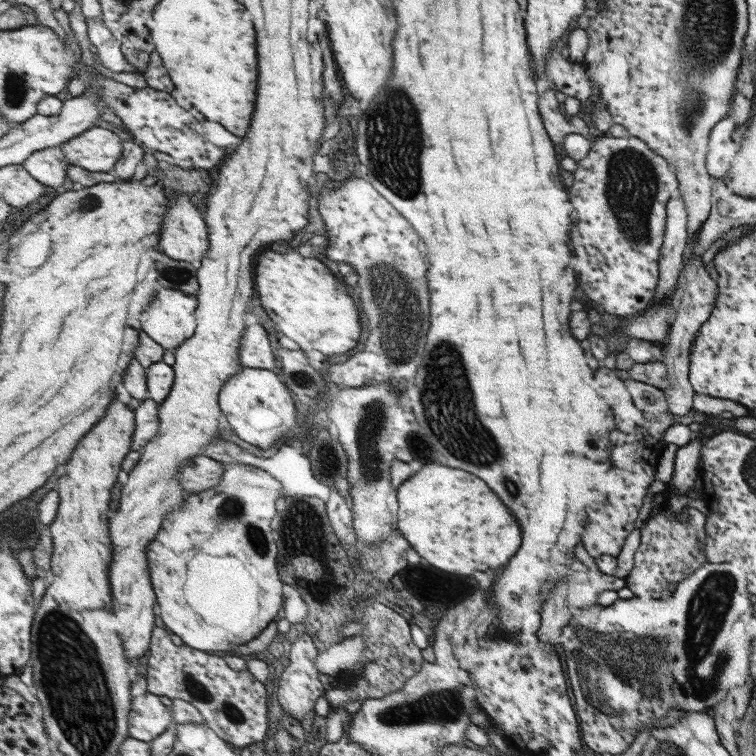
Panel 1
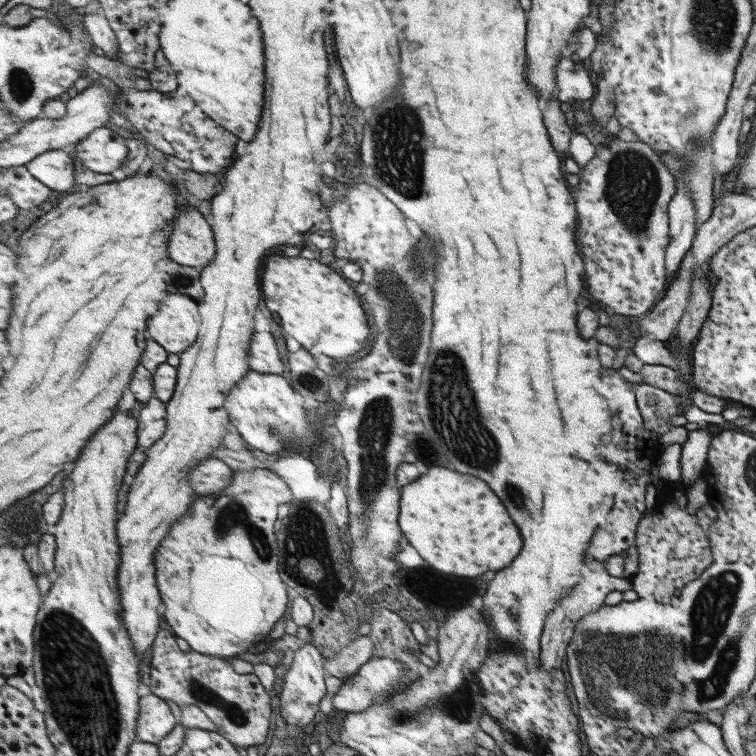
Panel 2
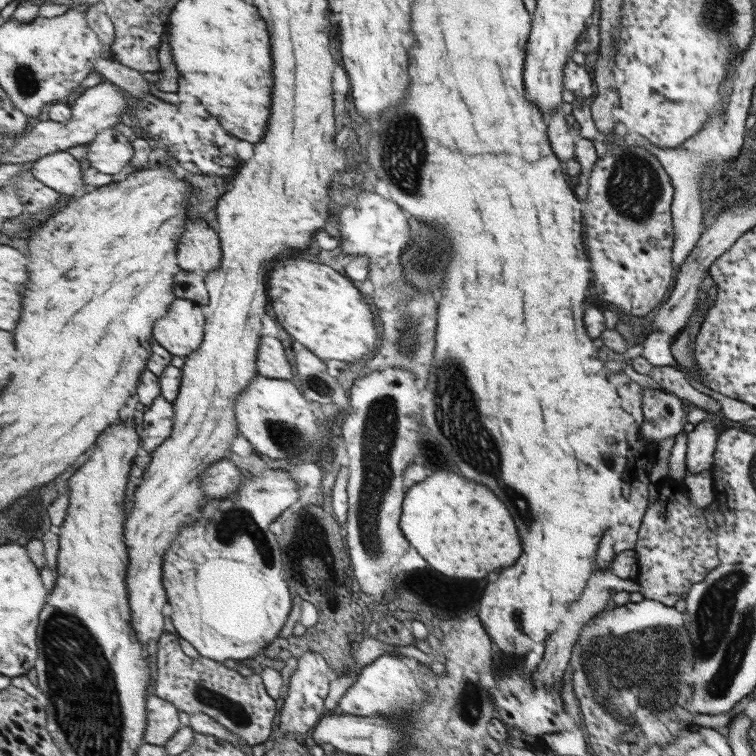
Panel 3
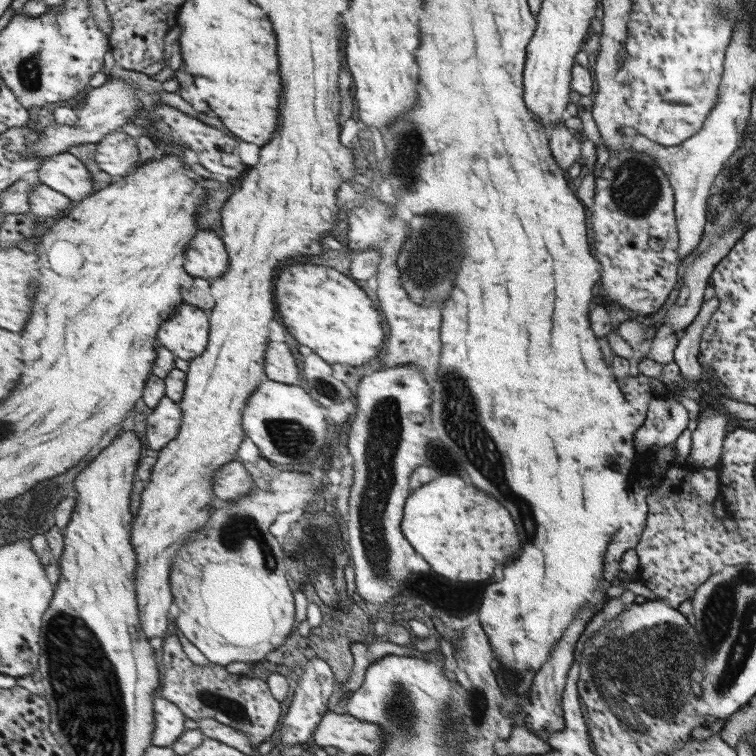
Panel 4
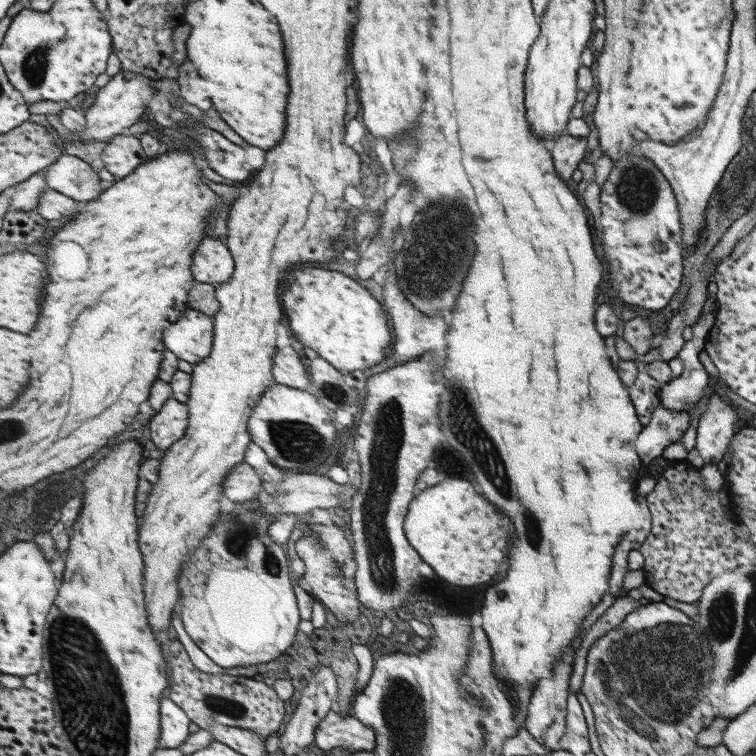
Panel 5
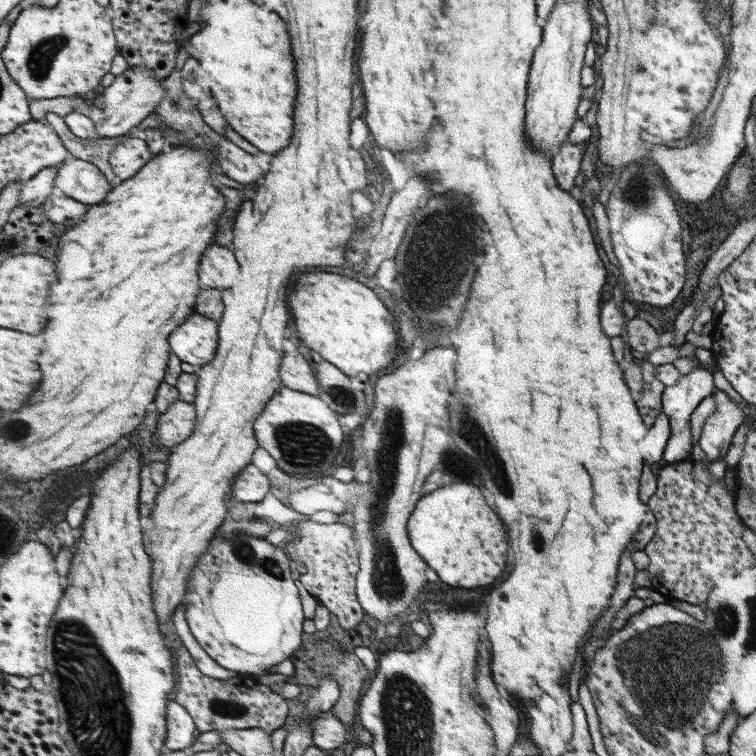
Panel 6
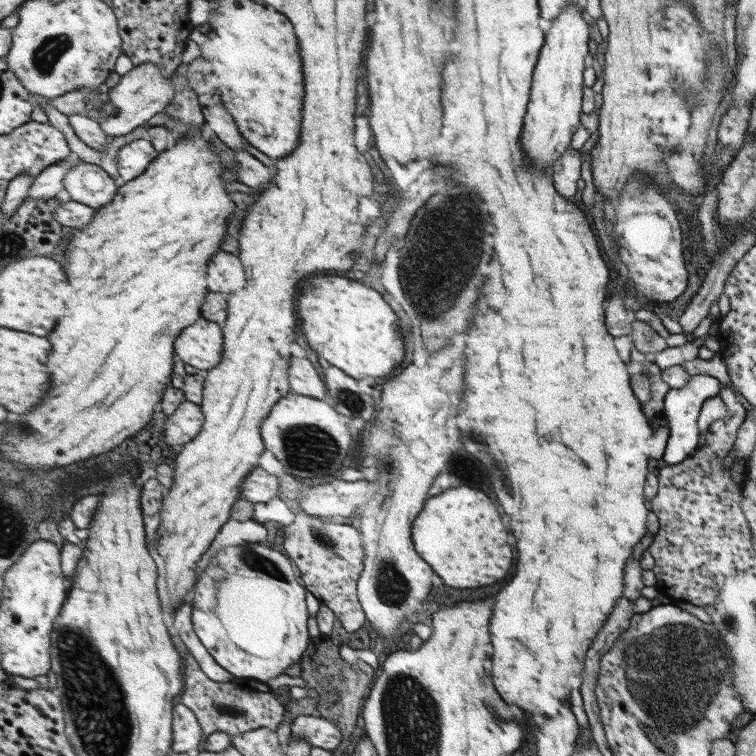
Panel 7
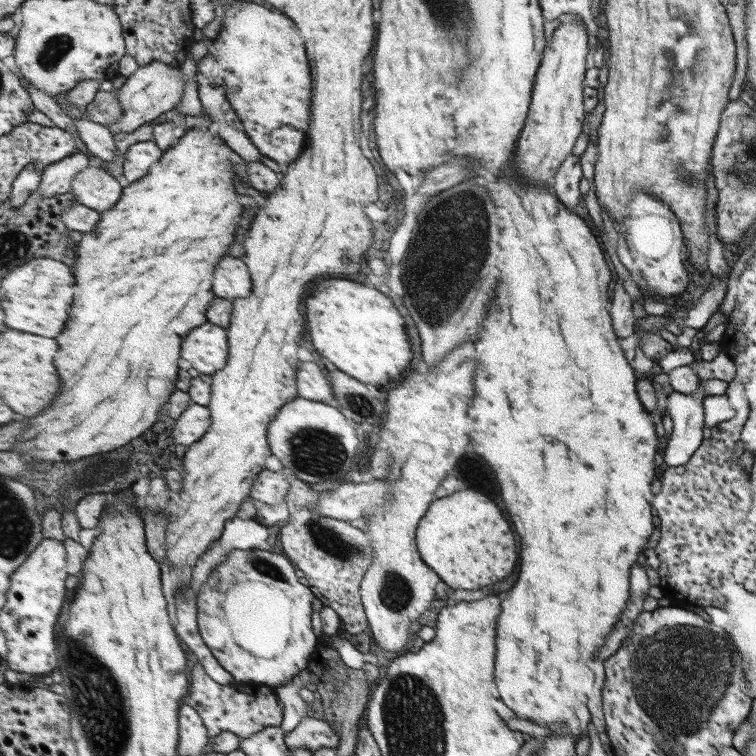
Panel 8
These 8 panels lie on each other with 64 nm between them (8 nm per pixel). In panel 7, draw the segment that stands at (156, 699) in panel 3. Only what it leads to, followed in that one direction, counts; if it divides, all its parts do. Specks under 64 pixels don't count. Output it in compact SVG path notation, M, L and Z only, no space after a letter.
M180 702L175 708L175 745L176 753L197 754L203 750L206 735L199 715L191 706Z

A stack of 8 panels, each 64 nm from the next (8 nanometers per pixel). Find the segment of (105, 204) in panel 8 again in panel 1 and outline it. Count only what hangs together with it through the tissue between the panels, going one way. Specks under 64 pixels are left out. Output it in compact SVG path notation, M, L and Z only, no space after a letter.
M62 147L39 150L23 165L49 188L60 188L68 182L71 162Z

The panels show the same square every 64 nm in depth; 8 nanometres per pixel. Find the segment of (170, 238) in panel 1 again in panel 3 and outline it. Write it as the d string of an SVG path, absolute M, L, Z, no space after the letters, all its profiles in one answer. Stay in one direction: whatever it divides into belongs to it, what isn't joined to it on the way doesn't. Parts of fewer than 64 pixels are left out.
M193 213L194 218L189 217L192 222L188 223L188 232L180 246L180 264L184 266L184 270L190 272L203 270L206 273L211 273L218 270L224 261L223 240L216 226L212 226L208 220L197 218L195 215Z

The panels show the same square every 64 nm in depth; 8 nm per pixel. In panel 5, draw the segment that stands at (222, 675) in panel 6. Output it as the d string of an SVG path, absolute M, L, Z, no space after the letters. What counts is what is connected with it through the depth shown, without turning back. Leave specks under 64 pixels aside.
M178 611L176 616L172 618L172 630L175 638L179 639L182 644L188 650L192 662L199 666L200 670L208 671L210 674L226 674L232 676L246 676L253 677L257 674L268 673L269 671L276 671L279 669L285 669L286 659L282 655L278 660L274 662L266 662L266 664L256 664L256 666L236 666L236 668L224 668L220 666L202 647L192 638L192 635L186 628L183 614Z

